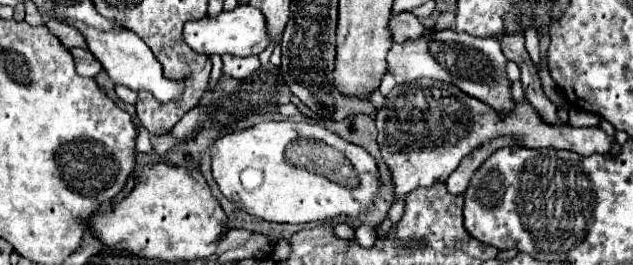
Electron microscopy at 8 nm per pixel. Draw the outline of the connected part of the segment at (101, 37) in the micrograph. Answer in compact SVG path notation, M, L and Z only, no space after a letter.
M66 20L66 24L78 28L86 36L90 52L96 56L96 60L100 60L100 64L104 66L104 70L108 72L108 76L116 84L124 84L124 86L128 86L134 92L146 90L146 92L150 92L162 104L166 104L166 102L170 102L174 98L180 98L184 94L186 80L184 78L182 80L166 78L162 74L162 66L156 60L156 56L152 54L152 50L134 32L130 32L130 30L122 30L122 32L98 32L98 30L88 28L82 22L70 22L70 20Z

